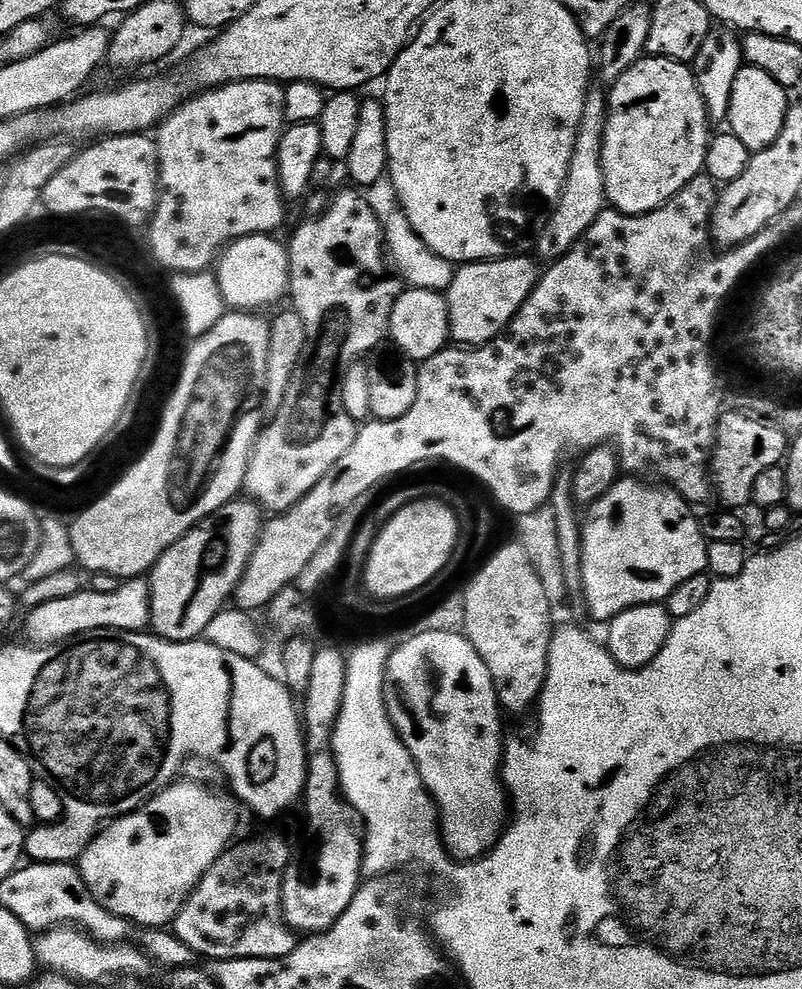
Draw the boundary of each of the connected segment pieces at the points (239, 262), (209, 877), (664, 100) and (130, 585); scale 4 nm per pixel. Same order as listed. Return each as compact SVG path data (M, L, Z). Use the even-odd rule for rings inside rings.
M272 234L244 236L223 249L214 275L229 309L241 312L268 310L264 308L285 299L288 290L288 249L283 243L279 244L276 238Z
M256 836L245 844L233 843L193 888L191 898L185 902L175 918L174 934L183 944L190 946L190 950L194 950L197 957L209 956L209 961L212 962L242 958L277 960L290 954L296 949L298 936L284 921L282 886L283 871L288 867L291 858L292 848L280 836Z
M645 55L626 74L611 85L607 93L608 121L604 127L602 170L604 194L615 211L628 216L653 212L672 200L686 182L704 172L706 150L710 139L710 121L702 94L698 90L695 71L687 64L661 56Z
M144 578L125 580L118 590L114 590L114 594L98 594L91 590L81 590L72 597L38 605L27 615L29 636L27 639L36 646L58 644L80 636L84 632L107 628L119 632L142 632L150 624L148 580Z

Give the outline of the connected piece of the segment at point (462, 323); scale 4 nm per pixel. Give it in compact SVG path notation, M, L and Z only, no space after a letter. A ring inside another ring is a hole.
M517 254L514 256L504 256L501 260L477 260L475 264L465 264L456 268L456 276L450 282L446 293L446 299L448 301L448 334L451 343L456 346L467 346L469 348L478 348L481 344L488 344L495 336L500 335L501 332L507 328L508 324L514 318L514 314L518 314L518 310L526 302L526 298L530 298L530 294L536 289L536 282L540 279L542 272L538 267L536 269L537 261L528 254Z

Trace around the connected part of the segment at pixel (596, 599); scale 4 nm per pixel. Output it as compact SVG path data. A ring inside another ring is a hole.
M639 478L617 479L616 484L610 486L610 490L606 490L606 494L602 494L602 498L598 498L592 503L587 509L588 517L585 515L582 520L584 529L582 534L582 582L584 583L582 600L583 603L588 603L588 612L594 619L607 622L613 620L618 614L622 614L622 610L630 610L639 604L658 604L667 601L668 595L674 590L674 586L682 586L682 582L686 582L686 578L702 576L708 572L709 541L705 540L702 534L698 516L695 516L691 511L695 512L688 501L676 493L676 489L657 486L655 483L645 482Z

